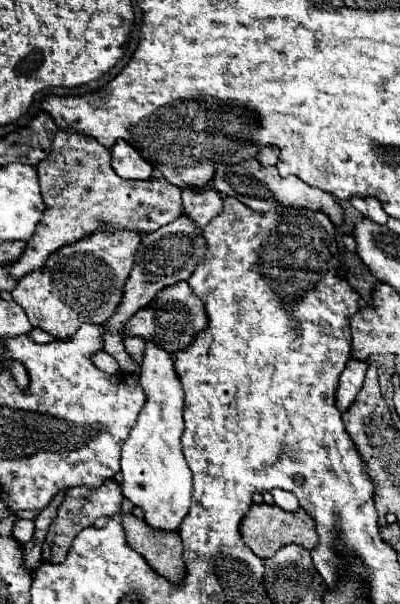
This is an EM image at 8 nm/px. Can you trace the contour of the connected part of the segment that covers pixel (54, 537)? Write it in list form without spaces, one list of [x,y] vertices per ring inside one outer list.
[[[113,478],[107,480],[107,482],[103,482],[97,488],[89,488],[89,486],[69,488],[67,494],[65,494],[65,500],[59,506],[57,516],[53,518],[51,528],[47,532],[47,538],[45,538],[45,544],[43,544],[43,560],[49,562],[49,564],[61,564],[61,562],[65,562],[65,558],[69,554],[69,548],[71,548],[71,542],[75,540],[75,536],[83,528],[93,526],[93,522],[99,516],[115,516],[115,514],[119,514],[123,500],[125,498],[123,498],[123,492],[121,492],[121,484],[117,484]]]

